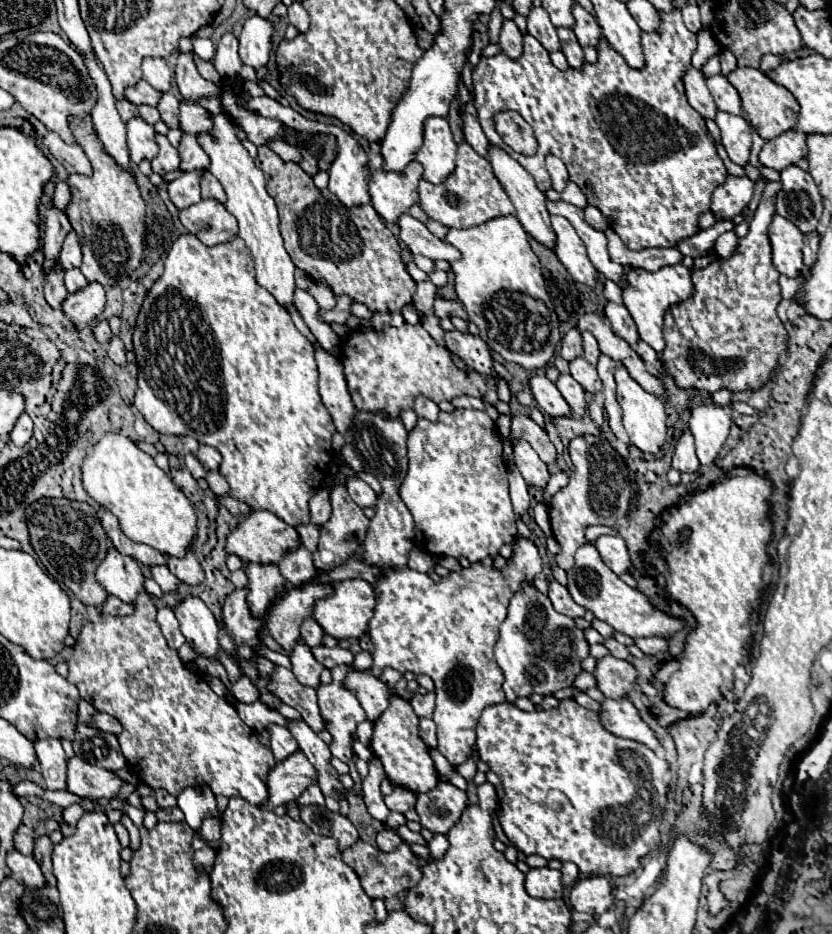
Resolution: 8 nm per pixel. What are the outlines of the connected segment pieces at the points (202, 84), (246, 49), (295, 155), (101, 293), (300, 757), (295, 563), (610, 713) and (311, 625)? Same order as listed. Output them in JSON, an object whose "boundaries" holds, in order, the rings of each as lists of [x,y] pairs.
{"boundaries":[[[[180,52],[176,62],[176,84],[180,88],[180,94],[184,102],[194,104],[200,96],[216,96],[220,94],[220,88],[216,88],[214,82],[202,80],[202,76],[196,70],[196,54],[194,52]]],[[[250,16],[244,22],[244,28],[238,36],[240,60],[254,70],[266,66],[270,58],[270,36],[272,36],[272,22],[260,16]]],[[[280,138],[280,140],[268,140],[266,146],[268,146],[272,152],[276,152],[282,160],[298,162],[298,164],[300,164],[300,160],[302,160],[302,154],[300,154],[294,146],[290,146],[288,142],[284,142],[282,138]]],[[[90,282],[80,292],[68,294],[62,302],[62,310],[68,320],[72,320],[78,328],[84,328],[92,320],[96,320],[106,306],[106,288],[102,284]]],[[[294,752],[290,758],[276,762],[276,766],[268,772],[268,800],[264,802],[264,810],[274,810],[288,802],[300,798],[300,794],[316,782],[318,772],[310,764],[310,760],[302,752]]],[[[302,544],[300,548],[296,548],[296,552],[288,552],[288,556],[284,556],[284,560],[280,560],[276,566],[286,582],[294,586],[310,580],[316,574],[316,568],[312,564],[312,552],[306,550]]],[[[606,698],[598,714],[600,714],[600,724],[604,726],[604,730],[612,732],[614,736],[636,740],[640,744],[646,744],[652,750],[660,748],[656,736],[652,734],[648,724],[642,722],[642,718],[638,716],[638,710],[632,706],[628,698],[624,700]]],[[[314,618],[304,620],[304,624],[300,626],[300,638],[302,638],[304,644],[308,644],[308,646],[320,646],[322,636],[324,636],[324,630],[316,624]]]]}

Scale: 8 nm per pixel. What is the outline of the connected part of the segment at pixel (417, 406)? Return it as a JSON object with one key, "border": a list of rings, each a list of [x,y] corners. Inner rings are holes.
{"border":[[[418,396],[418,398],[416,398],[416,402],[414,402],[414,412],[416,412],[418,416],[426,418],[426,420],[436,422],[440,408],[438,408],[438,404],[436,404],[436,402],[428,400],[426,396]]]}

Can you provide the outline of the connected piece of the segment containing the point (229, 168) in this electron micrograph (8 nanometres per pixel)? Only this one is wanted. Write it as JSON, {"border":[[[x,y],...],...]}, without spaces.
{"border":[[[208,114],[208,118],[214,122],[212,132],[204,134],[198,132],[198,144],[204,148],[204,152],[210,156],[210,172],[218,178],[226,192],[226,210],[238,220],[240,226],[240,238],[246,242],[250,256],[256,266],[256,280],[260,286],[264,286],[282,306],[292,304],[294,294],[294,270],[288,252],[284,250],[282,236],[278,232],[278,212],[272,196],[266,192],[266,180],[264,174],[256,168],[254,160],[246,152],[246,148],[236,138],[232,120],[224,114]]]}

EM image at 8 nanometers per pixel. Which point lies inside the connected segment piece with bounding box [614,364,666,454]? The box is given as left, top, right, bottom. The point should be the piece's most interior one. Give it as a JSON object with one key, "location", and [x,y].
{"location":[644,418]}

